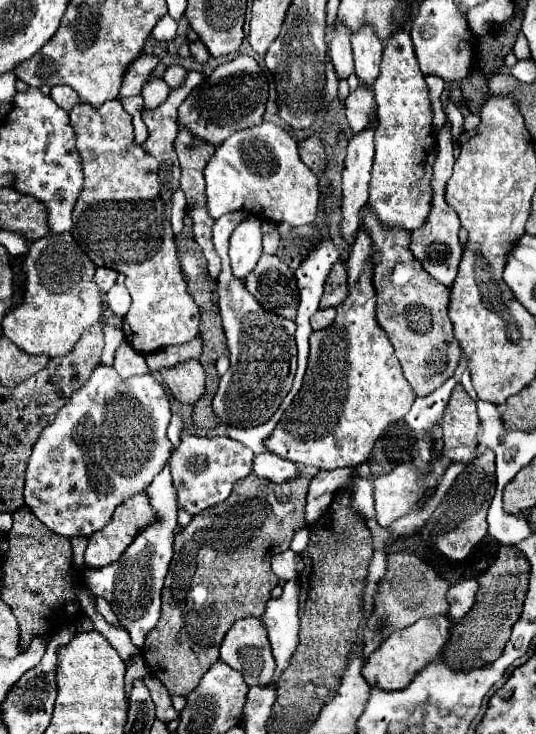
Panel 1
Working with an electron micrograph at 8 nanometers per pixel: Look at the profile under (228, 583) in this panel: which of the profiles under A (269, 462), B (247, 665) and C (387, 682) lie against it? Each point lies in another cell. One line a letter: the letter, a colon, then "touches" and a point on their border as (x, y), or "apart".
A: touches (275, 482)
B: touches (230, 628)
C: apart

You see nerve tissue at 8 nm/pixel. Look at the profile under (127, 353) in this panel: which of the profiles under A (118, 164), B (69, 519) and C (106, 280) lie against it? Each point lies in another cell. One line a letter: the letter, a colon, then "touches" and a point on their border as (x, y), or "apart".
A: touches (135, 348)
B: touches (129, 377)
C: apart

